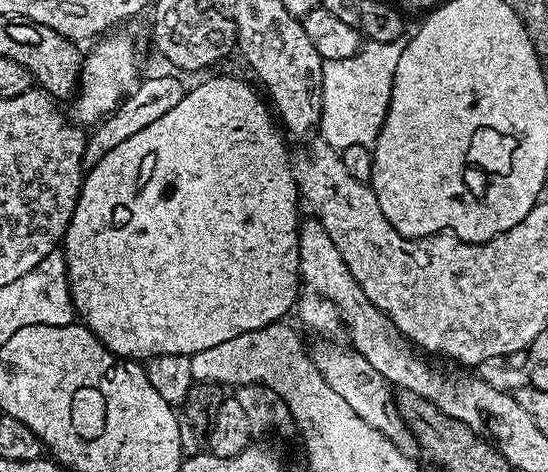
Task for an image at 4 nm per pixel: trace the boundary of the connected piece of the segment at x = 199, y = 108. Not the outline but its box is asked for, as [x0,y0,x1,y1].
[64,75,300,361]

